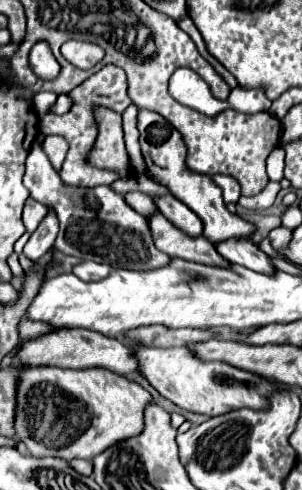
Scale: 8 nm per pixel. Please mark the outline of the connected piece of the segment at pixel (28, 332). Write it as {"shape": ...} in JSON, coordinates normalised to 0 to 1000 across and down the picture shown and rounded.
{"shape":[[[79,643],[79,651],[66,651],[66,667],[60,667],[60,684],[66,696],[93,696],[93,692],[119,692],[146,680],[172,680],[185,676],[185,667],[146,667],[146,659],[106,659],[106,651],[93,651],[93,643]]]}

